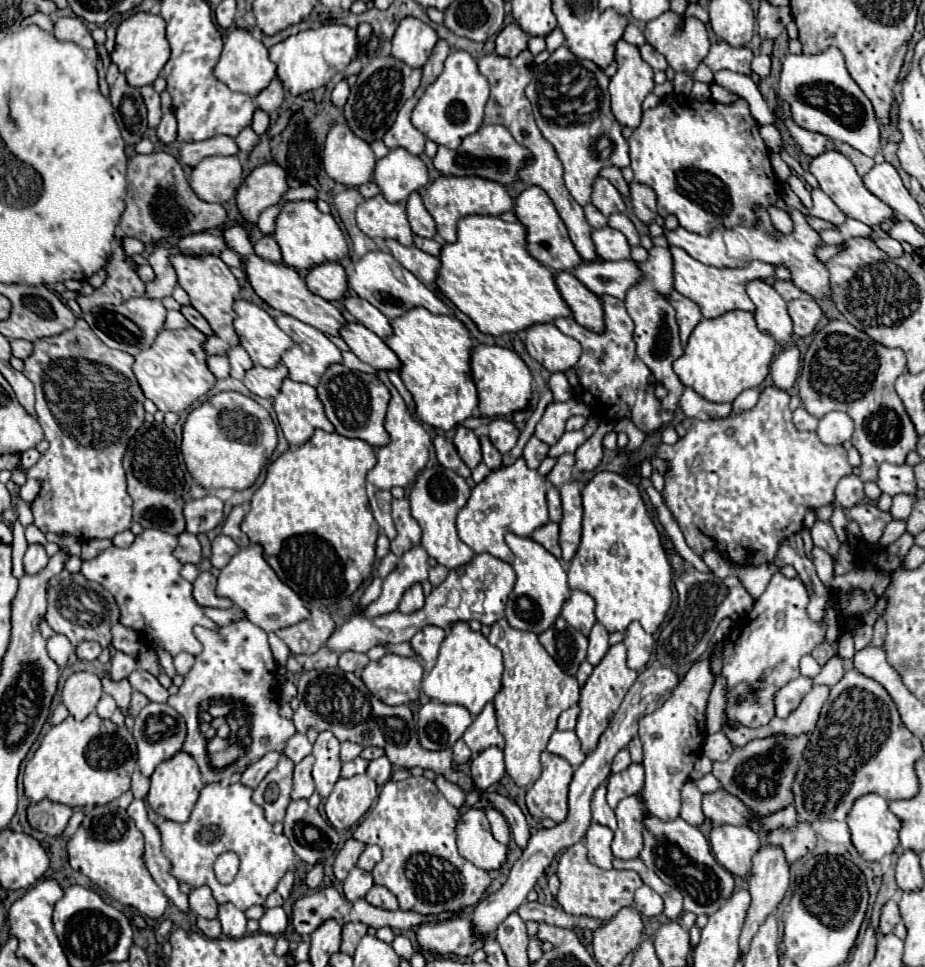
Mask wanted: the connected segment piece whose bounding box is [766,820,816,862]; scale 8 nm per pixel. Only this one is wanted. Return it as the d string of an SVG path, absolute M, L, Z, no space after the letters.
M796 822L792 830L772 830L770 836L766 838L766 844L778 844L786 852L786 860L794 862L800 856L808 854L816 846L816 832L808 822Z

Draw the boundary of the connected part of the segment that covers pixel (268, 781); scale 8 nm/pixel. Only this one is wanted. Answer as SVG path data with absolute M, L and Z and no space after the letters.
M280 754L278 766L270 770L266 778L260 782L260 786L254 790L252 800L266 810L266 820L270 824L284 820L286 806L290 802L292 772L294 772L294 762L286 754Z

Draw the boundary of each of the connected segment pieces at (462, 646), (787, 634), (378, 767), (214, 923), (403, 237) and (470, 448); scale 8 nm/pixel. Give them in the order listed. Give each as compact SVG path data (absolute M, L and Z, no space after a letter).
M456 622L450 628L450 634L444 638L440 656L432 672L422 682L422 692L430 700L442 704L460 704L470 710L472 716L494 700L502 690L502 652L492 646L480 632L472 632L466 622Z
M776 572L746 620L740 620L732 628L722 654L722 676L726 678L726 726L758 728L776 716L774 694L800 676L800 658L810 654L826 634L826 624L812 622L806 614L806 606L808 592L802 580L790 580L782 572Z
M386 756L372 760L372 762L368 764L368 768L366 768L366 774L368 774L378 786L384 786L384 784L390 780L390 776L392 776L390 760L388 760Z
M198 918L196 920L196 926L202 930L204 936L208 938L218 938L222 936L222 928L220 928L220 922L218 920L204 920L204 918Z
M378 194L358 206L356 220L358 228L372 240L392 238L404 246L412 246L412 230L404 204L390 204L382 194Z
M464 426L456 428L456 436L454 436L454 448L458 452L458 456L464 460L464 464L474 470L480 462L482 462L482 452L480 452L480 442L478 436Z

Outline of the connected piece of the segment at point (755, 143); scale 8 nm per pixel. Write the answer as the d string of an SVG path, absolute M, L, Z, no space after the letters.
M666 98L666 100L662 100L656 108L644 110L642 124L640 124L640 126L634 130L634 134L628 138L628 144L630 144L630 168L634 170L634 180L640 182L640 184L650 186L650 188L656 192L656 198L658 198L658 214L660 214L662 218L668 216L668 214L674 214L674 216L678 218L678 222L680 222L680 226L686 228L688 232L706 236L706 234L710 234L710 232L712 232L714 228L718 228L718 226L724 226L724 228L734 228L734 226L738 226L738 224L752 226L752 224L756 222L756 216L754 216L752 206L754 206L754 204L760 204L760 206L766 206L766 208L768 208L774 226L776 226L782 234L790 234L790 232L792 232L792 220L790 220L790 216L788 216L784 210L778 210L778 208L772 206L772 204L782 196L782 188L780 188L780 182L776 180L776 176L774 176L774 172L772 172L772 166L770 166L770 150L766 148L766 144L764 144L764 140L760 138L760 132L758 132L758 130L760 130L760 124L752 118L746 100L738 100L738 102L732 104L732 106L724 106L724 104L714 102L714 100L708 100L708 104L702 104L702 102L696 102L696 100L684 102L684 100L676 98L676 106L670 108L670 98Z

